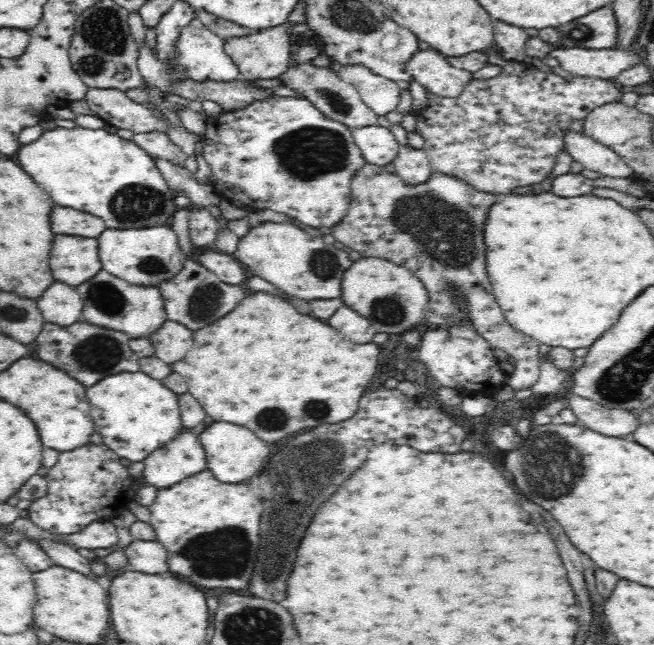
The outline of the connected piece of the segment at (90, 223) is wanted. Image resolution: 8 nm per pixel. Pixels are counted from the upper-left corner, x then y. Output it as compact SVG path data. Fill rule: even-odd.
M56 206L54 208L54 218L52 218L52 230L54 230L54 234L98 238L106 230L106 226L104 226L102 218L82 214L78 210Z

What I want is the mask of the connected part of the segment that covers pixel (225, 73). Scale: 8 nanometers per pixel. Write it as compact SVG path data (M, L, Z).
M196 16L181 30L181 34L178 36L176 63L180 63L185 68L185 72L189 74L189 79L196 81L224 82L238 79L240 78L239 69L230 58L230 55L225 53L225 41L217 34L214 34L214 31L208 30L206 25L202 24Z

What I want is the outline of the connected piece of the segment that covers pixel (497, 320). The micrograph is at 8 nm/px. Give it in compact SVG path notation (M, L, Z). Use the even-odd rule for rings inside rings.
M366 163L351 182L351 202L344 220L332 228L338 245L356 250L364 257L383 258L406 267L426 287L429 296L425 310L426 324L433 328L454 328L466 321L473 326L488 344L507 352L514 360L514 372L507 383L514 389L530 388L540 374L539 342L526 334L519 333L503 315L494 295L490 277L486 274L486 244L484 244L484 226L488 212L494 204L494 196L474 189L466 182L454 176L433 172L430 180L422 184L411 185L396 173L387 172L382 166Z

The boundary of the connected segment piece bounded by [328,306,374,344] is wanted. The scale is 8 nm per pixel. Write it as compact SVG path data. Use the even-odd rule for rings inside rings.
M342 306L336 310L336 314L328 320L330 326L334 326L338 332L342 332L348 340L352 342L370 342L374 335L372 332L372 322L364 316L360 316L356 310Z

